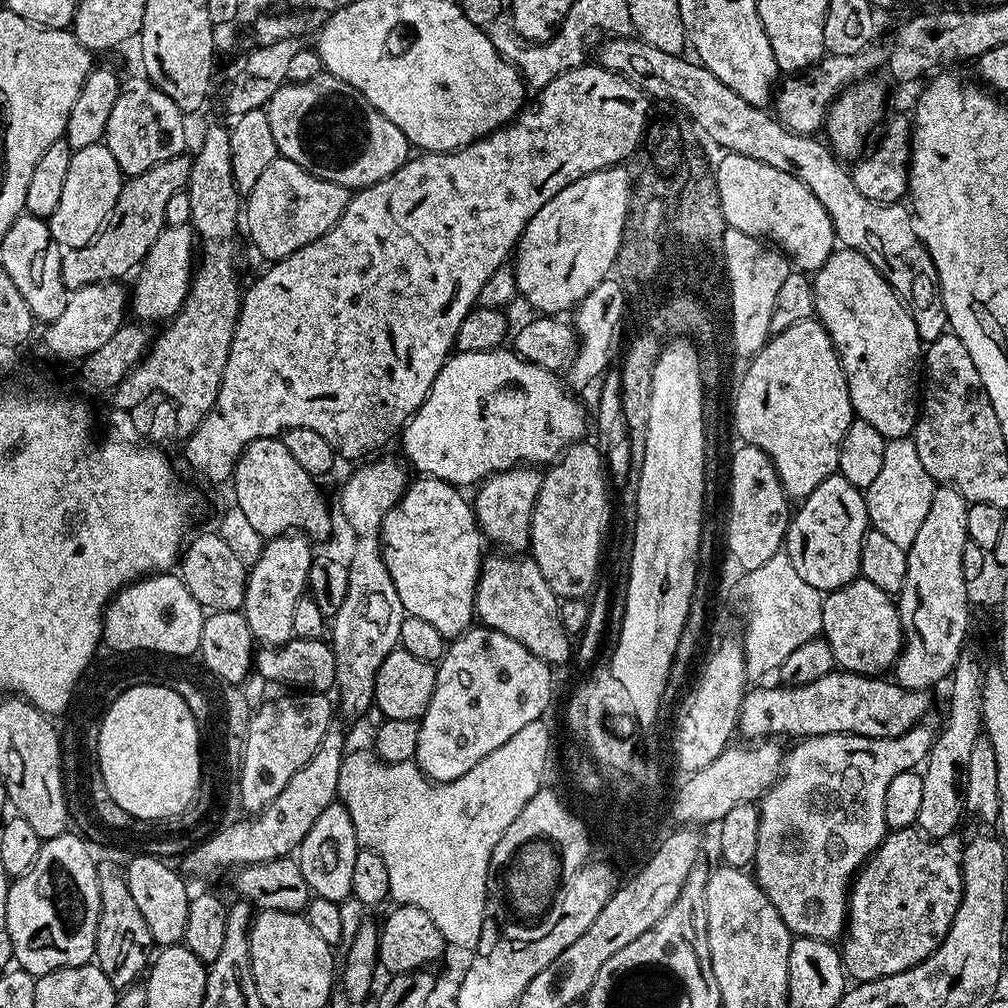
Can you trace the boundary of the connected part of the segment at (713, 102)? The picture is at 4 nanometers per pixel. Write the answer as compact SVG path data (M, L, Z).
M615 36L604 38L597 50L595 59L600 67L626 78L635 88L641 88L649 97L657 96L660 100L669 100L681 108L683 115L697 125L699 131L709 136L713 145L724 148L725 153L754 158L758 162L766 162L766 166L774 166L802 182L818 202L830 214L832 229L837 241L843 247L862 254L890 282L890 286L898 293L908 312L914 318L914 326L918 330L921 341L931 342L940 337L943 332L949 331L946 306L942 302L942 290L938 270L922 242L916 233L916 221L909 209L903 203L883 204L882 202L870 202L870 198L864 197L859 192L858 186L854 186L851 171L838 159L835 152L828 147L823 139L812 134L791 132L785 124L780 123L771 111L764 108L755 108L746 98L734 94L730 86L726 86L709 68L697 62L695 59L683 60L683 55L667 53L646 41L629 36Z

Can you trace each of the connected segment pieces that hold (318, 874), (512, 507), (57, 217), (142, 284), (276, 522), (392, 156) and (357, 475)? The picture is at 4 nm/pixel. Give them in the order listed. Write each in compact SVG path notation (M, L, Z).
M339 802L326 806L326 810L322 810L322 815L314 821L314 826L310 826L310 834L302 838L294 856L296 865L302 870L302 878L306 878L309 893L337 902L349 899L354 882L354 858L358 858L360 850L354 822L346 806Z
M521 466L495 472L475 489L476 527L480 529L485 541L493 540L500 547L497 549L508 554L520 554L529 547L532 539L532 511L538 498L541 479L541 473L535 467Z
M103 142L94 146L86 146L83 150L72 153L70 170L66 173L66 183L62 186L62 199L58 201L54 214L49 216L46 221L50 234L61 249L67 250L86 246L99 234L100 229L108 221L108 215L114 210L114 202L118 202L118 194L122 190L125 179L118 162L114 162L114 154L110 154L110 150Z
M189 225L165 227L154 238L154 246L150 246L144 255L144 263L139 265L135 273L136 285L130 288L130 312L137 321L167 321L180 311L188 288L192 284L194 271L194 233Z
M271 436L270 438L258 438L246 446L246 450L238 458L236 469L232 472L230 488L236 491L235 507L246 514L246 519L253 524L254 530L266 538L283 536L289 530L295 530L309 538L324 538L331 530L332 512L326 501L320 497L320 488L317 481L287 452L283 439Z
M326 71L310 78L310 82L286 82L268 99L266 111L279 155L290 162L298 162L302 170L349 190L369 188L390 178L390 174L394 174L410 159L406 134L402 134L402 130L398 130L398 126L386 118L386 114L374 110L374 106L370 106L370 102L366 102L366 98L362 98L354 86Z
M382 457L356 466L358 468L343 484L337 504L356 534L353 559L348 564L346 598L342 606L338 606L338 614L330 620L330 645L336 663L334 688L340 691L338 712L345 716L345 721L356 720L367 714L368 707L373 707L376 672L390 653L397 651L406 615L402 598L398 598L398 590L394 590L394 578L390 578L381 554L380 532L386 514L404 495L408 477L399 459Z

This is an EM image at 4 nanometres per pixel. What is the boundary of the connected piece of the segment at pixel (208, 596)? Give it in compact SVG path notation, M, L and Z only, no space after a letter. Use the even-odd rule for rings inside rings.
M215 531L204 532L187 541L178 560L178 575L183 580L186 590L194 594L194 598L205 610L213 612L239 612L243 609L246 598L246 582L248 568L238 562L230 546L222 542ZM180 568L180 569L179 569Z

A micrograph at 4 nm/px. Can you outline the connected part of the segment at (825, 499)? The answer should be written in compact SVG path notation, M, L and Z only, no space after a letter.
M842 475L827 476L808 497L799 501L797 508L800 509L797 512L795 509L794 515L788 521L783 551L787 552L799 576L824 594L840 589L857 579L860 576L862 542L864 535L870 530L865 493L850 482L846 482Z

